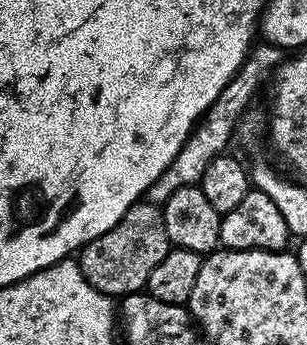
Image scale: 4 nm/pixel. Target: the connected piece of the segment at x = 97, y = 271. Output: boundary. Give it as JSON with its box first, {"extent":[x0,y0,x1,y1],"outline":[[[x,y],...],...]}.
{"extent":[80,200,172,300],"outline":[[[139,200],[104,236],[92,240],[80,251],[80,265],[88,284],[102,294],[118,300],[146,290],[148,276],[168,256],[172,243],[161,209],[149,200]]]}

